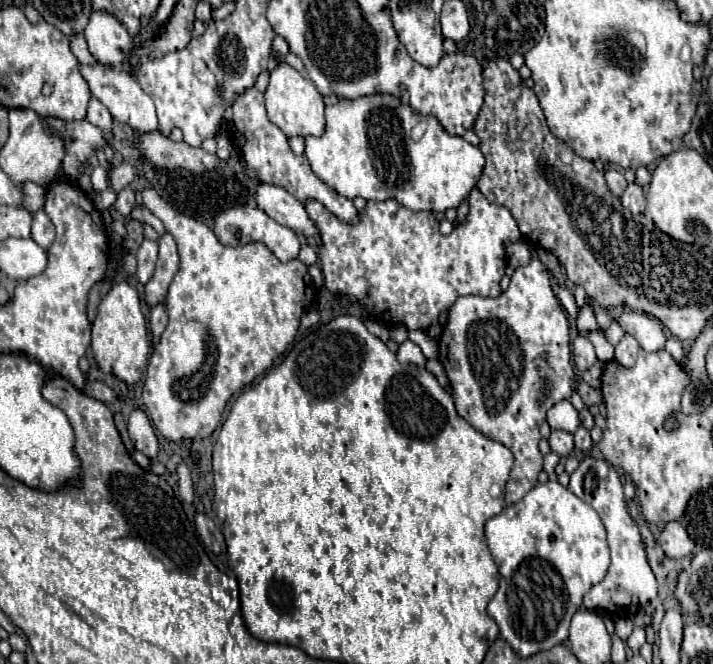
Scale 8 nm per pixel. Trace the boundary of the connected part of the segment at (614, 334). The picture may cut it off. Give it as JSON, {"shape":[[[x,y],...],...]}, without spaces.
{"shape":[[[614,320],[614,322],[612,322],[612,326],[604,332],[604,336],[606,336],[606,340],[608,340],[612,346],[616,346],[616,344],[622,340],[624,330],[622,330],[622,328],[620,328],[620,324]]]}

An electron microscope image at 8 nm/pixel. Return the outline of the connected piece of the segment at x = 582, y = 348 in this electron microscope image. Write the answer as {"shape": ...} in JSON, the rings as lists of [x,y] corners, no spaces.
{"shape":[[[578,336],[572,344],[572,356],[574,356],[574,362],[576,362],[576,368],[580,372],[586,372],[598,358],[596,358],[596,352],[594,352],[594,346],[590,340]]]}

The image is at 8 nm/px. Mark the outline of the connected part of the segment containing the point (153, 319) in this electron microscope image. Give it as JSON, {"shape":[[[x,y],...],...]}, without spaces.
{"shape":[[[158,304],[150,310],[150,330],[152,330],[152,342],[156,344],[168,324],[168,312],[164,304]]]}

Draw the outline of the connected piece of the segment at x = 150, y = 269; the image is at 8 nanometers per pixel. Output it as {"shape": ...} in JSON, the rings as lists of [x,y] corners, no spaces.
{"shape":[[[144,240],[140,244],[140,250],[136,254],[136,260],[138,260],[138,272],[136,272],[136,278],[146,284],[152,274],[154,274],[154,266],[156,266],[156,260],[158,260],[158,242],[154,240]]]}

